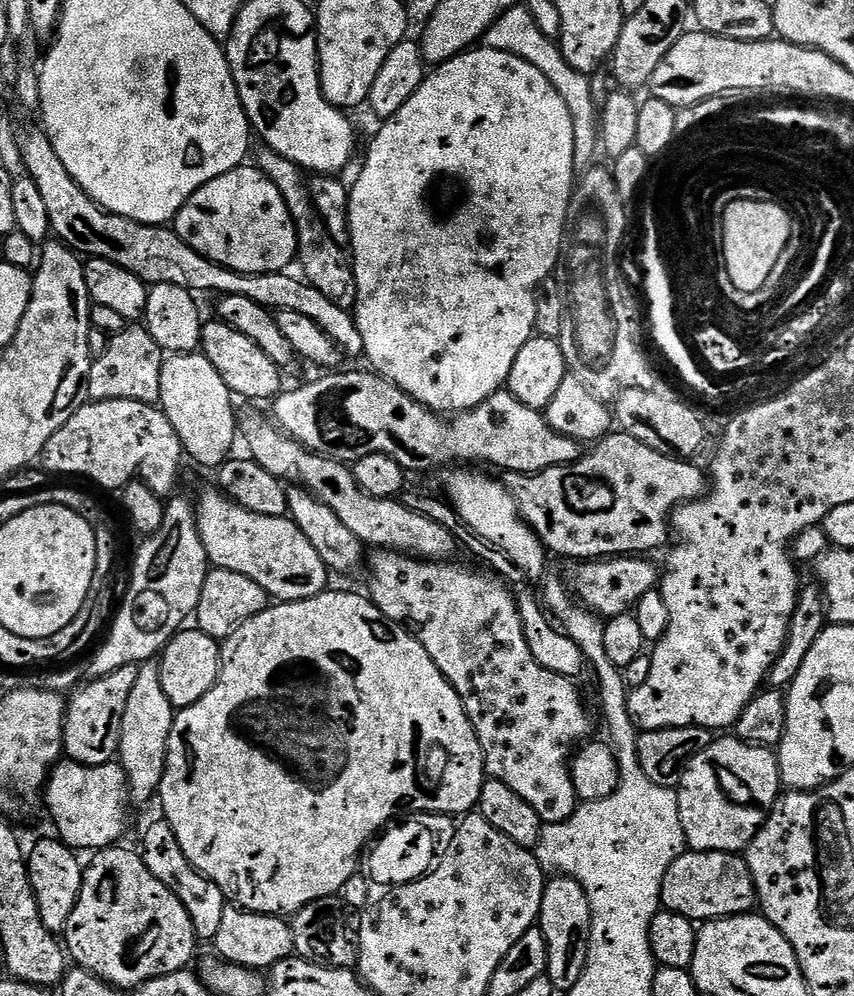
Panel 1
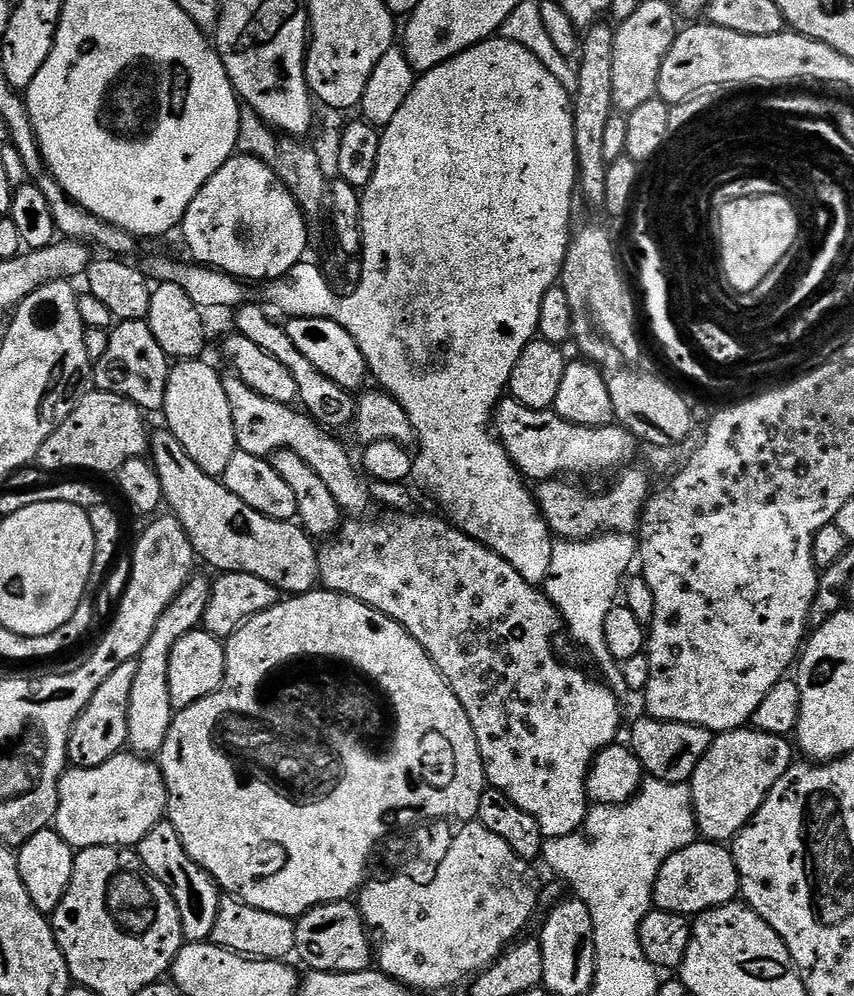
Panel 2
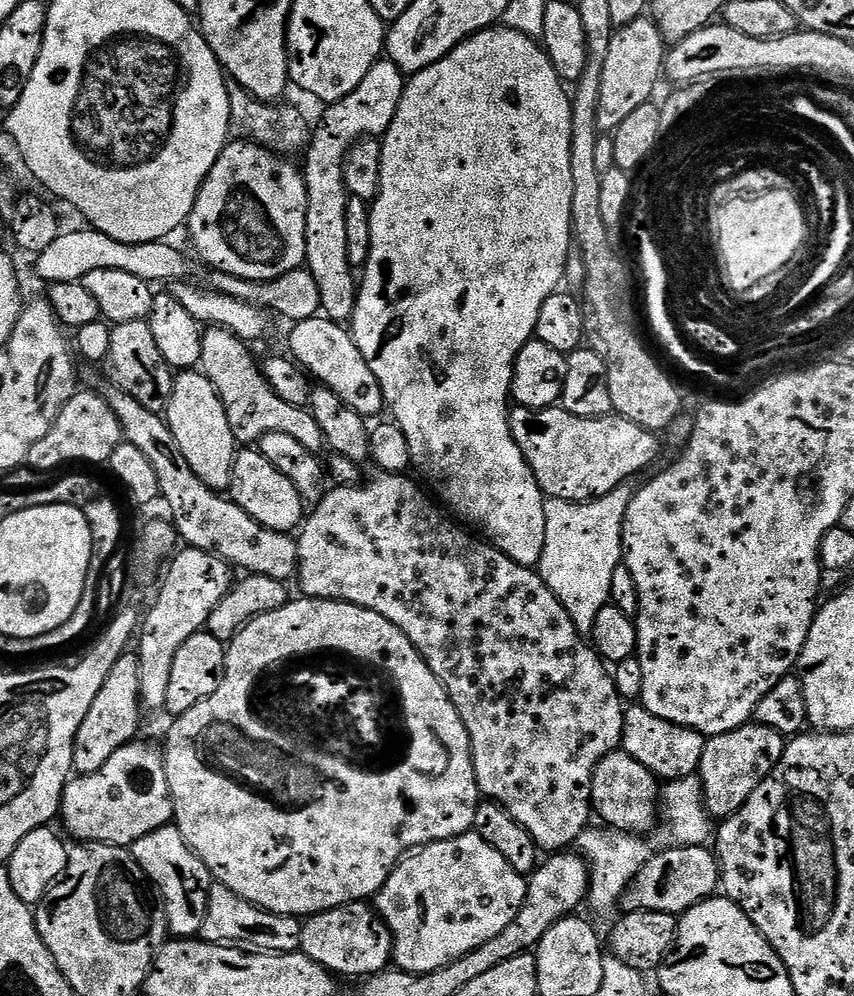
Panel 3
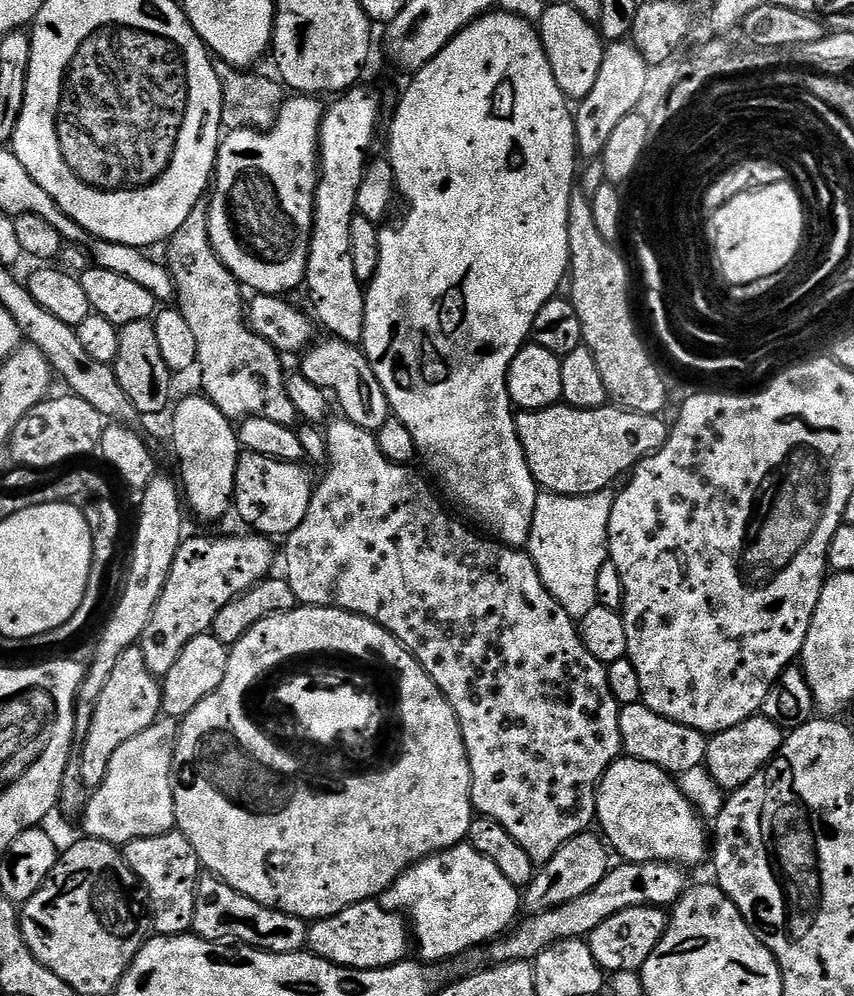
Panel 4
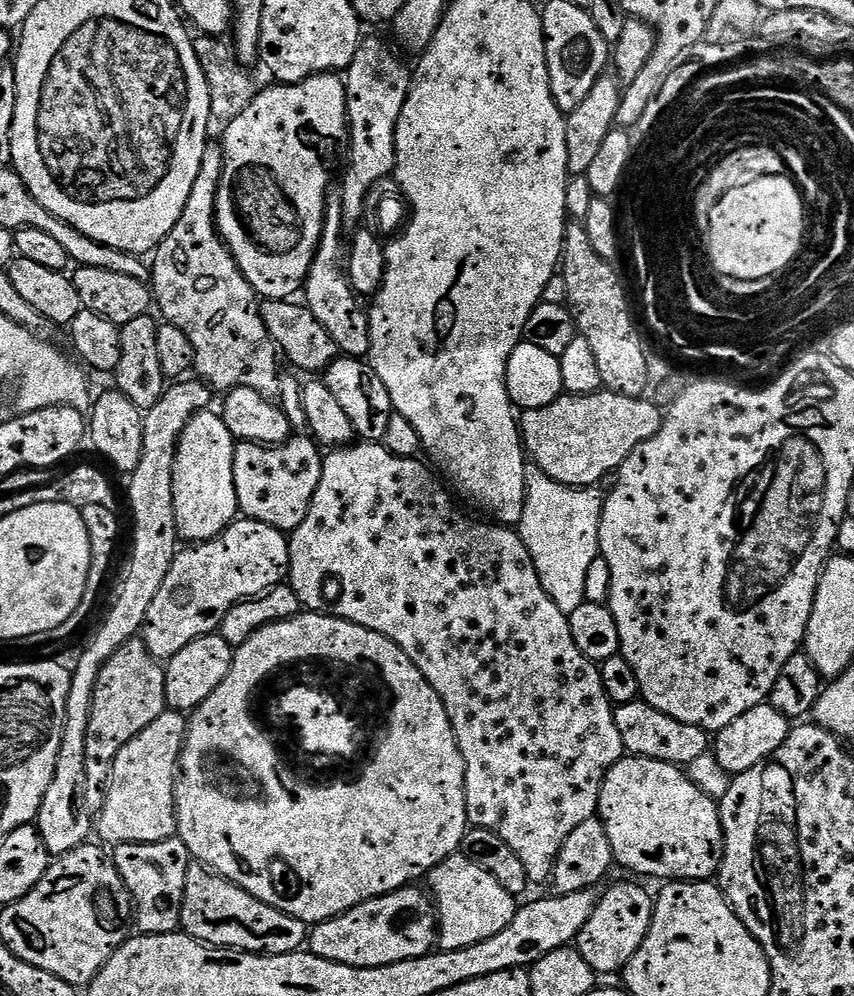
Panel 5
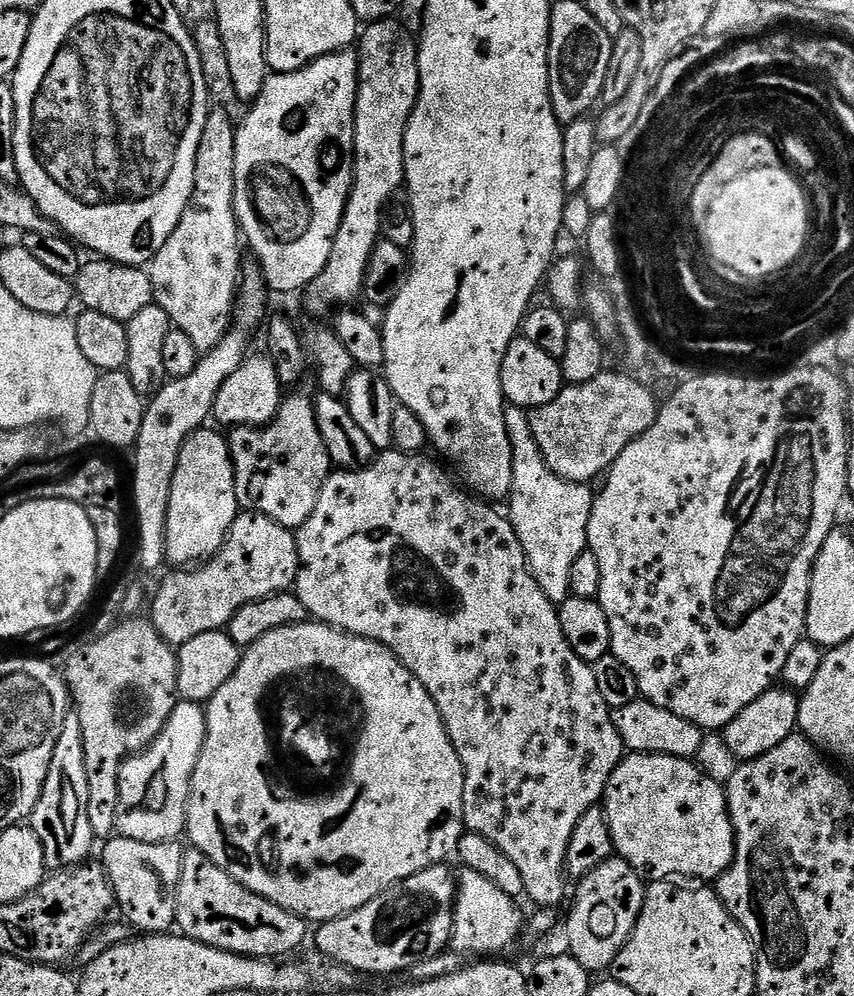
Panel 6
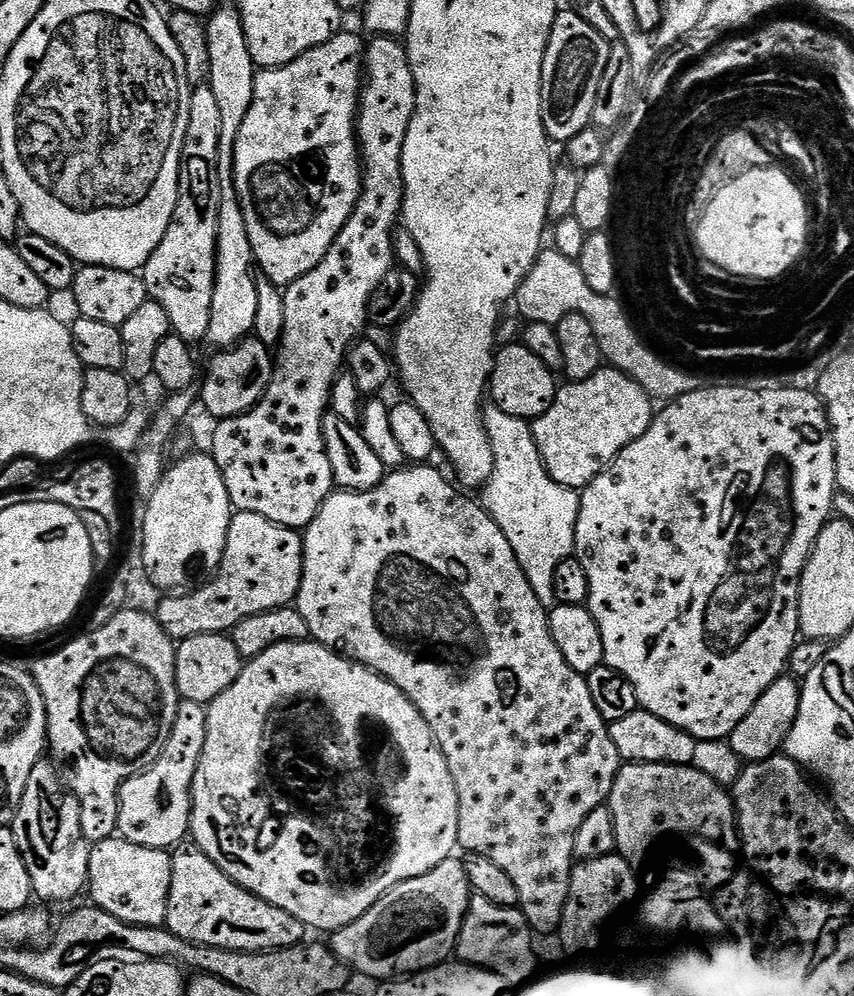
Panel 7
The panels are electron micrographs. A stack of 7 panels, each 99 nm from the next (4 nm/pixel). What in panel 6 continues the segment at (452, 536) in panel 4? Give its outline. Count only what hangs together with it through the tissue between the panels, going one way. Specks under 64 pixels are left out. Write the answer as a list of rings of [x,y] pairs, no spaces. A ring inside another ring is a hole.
[[[384,450],[367,466],[355,470],[336,470],[329,475],[318,494],[314,514],[310,514],[310,518],[306,518],[304,525],[295,533],[300,573],[296,576],[294,594],[313,621],[389,648],[404,668],[418,678],[420,685],[435,702],[450,742],[464,767],[462,806],[465,829],[471,835],[486,838],[498,846],[498,850],[502,850],[502,854],[514,862],[518,874],[522,874],[524,896],[532,899],[537,909],[552,910],[557,907],[555,904],[564,900],[564,863],[566,850],[570,846],[570,834],[574,834],[574,826],[578,826],[580,819],[603,801],[604,788],[610,774],[614,774],[624,759],[626,749],[612,721],[613,713],[602,702],[602,694],[598,694],[598,682],[594,682],[592,665],[570,650],[570,642],[566,642],[566,634],[562,634],[557,605],[552,604],[546,594],[542,594],[538,582],[532,577],[522,542],[518,542],[518,534],[512,528],[511,519],[503,515],[500,517],[492,509],[495,507],[473,498],[459,487],[456,489],[434,461],[424,458],[420,454]]]

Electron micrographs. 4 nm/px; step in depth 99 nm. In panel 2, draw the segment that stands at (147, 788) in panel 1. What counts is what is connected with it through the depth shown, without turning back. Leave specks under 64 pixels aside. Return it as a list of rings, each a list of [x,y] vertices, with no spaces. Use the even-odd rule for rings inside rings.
[[[193,575],[188,585],[166,606],[166,614],[158,618],[158,626],[154,626],[154,634],[150,634],[150,642],[142,650],[136,660],[138,674],[134,674],[134,687],[130,689],[130,710],[128,711],[128,743],[133,753],[145,758],[155,757],[162,750],[166,738],[170,734],[174,709],[170,702],[170,650],[174,650],[178,638],[187,632],[197,631],[201,627],[206,614],[206,602],[212,593],[209,577]]]

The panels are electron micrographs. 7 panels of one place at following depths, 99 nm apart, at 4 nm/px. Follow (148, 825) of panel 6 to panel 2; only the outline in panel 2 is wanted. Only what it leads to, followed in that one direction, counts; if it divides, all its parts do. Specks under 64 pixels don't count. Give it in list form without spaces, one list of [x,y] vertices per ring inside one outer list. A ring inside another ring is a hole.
[[[125,750],[97,768],[69,767],[58,786],[54,830],[73,848],[132,848],[165,819],[168,791],[159,763]]]

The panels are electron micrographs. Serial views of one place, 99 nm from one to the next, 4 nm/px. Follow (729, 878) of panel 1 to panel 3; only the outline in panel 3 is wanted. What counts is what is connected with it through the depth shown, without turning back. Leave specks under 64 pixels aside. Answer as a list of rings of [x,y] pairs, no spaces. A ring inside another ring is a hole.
[[[711,847],[669,848],[657,851],[638,870],[636,879],[624,892],[624,912],[665,912],[679,917],[686,910],[717,895],[721,887],[720,861]]]

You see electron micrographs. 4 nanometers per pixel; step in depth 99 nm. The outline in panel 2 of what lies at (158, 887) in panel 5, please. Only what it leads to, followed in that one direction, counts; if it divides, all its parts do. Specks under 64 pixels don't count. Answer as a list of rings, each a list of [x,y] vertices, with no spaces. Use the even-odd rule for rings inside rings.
[[[167,822],[156,824],[154,830],[150,830],[146,838],[142,838],[142,842],[138,845],[138,855],[148,875],[158,878],[158,882],[162,882],[166,890],[170,890],[174,898],[174,906],[178,906],[178,914],[182,918],[185,941],[207,941],[218,918],[222,892],[212,875],[205,868],[194,863],[190,854],[186,854],[182,846],[182,838],[178,838],[178,830],[174,830],[174,826]]]

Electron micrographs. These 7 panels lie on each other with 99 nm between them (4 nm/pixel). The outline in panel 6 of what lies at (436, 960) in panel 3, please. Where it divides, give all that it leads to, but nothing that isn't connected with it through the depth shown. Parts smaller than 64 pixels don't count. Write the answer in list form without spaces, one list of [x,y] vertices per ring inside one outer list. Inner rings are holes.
[[[461,871],[458,876],[458,887],[456,890],[456,906],[452,913],[452,938],[451,947],[455,951],[471,958],[496,958],[499,952],[504,952],[516,939],[522,936],[522,920],[520,924],[520,912],[516,909],[517,901],[513,897],[502,894],[498,886],[477,872]]]

